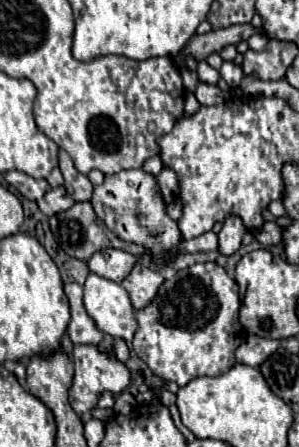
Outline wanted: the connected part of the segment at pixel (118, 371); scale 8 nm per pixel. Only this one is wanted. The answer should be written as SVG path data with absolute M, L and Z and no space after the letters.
M79 344L73 348L73 364L75 364L75 376L69 388L69 402L79 416L91 412L97 406L103 392L113 392L117 396L131 382L131 374L123 362L119 362L115 356L101 354L95 346L89 346L89 344Z

